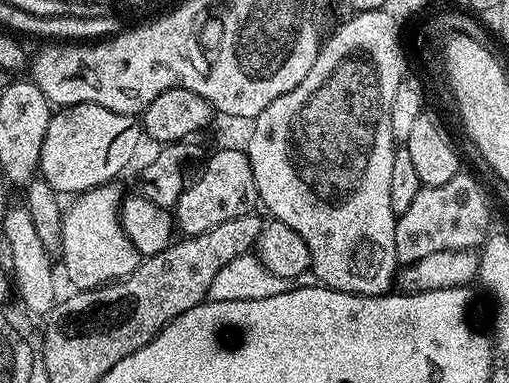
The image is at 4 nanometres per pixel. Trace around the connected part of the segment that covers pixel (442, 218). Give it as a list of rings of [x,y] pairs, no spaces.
[[[466,172],[447,184],[425,186],[412,200],[411,207],[396,220],[396,254],[399,265],[410,265],[444,250],[479,247],[489,233],[490,208],[481,186]]]

